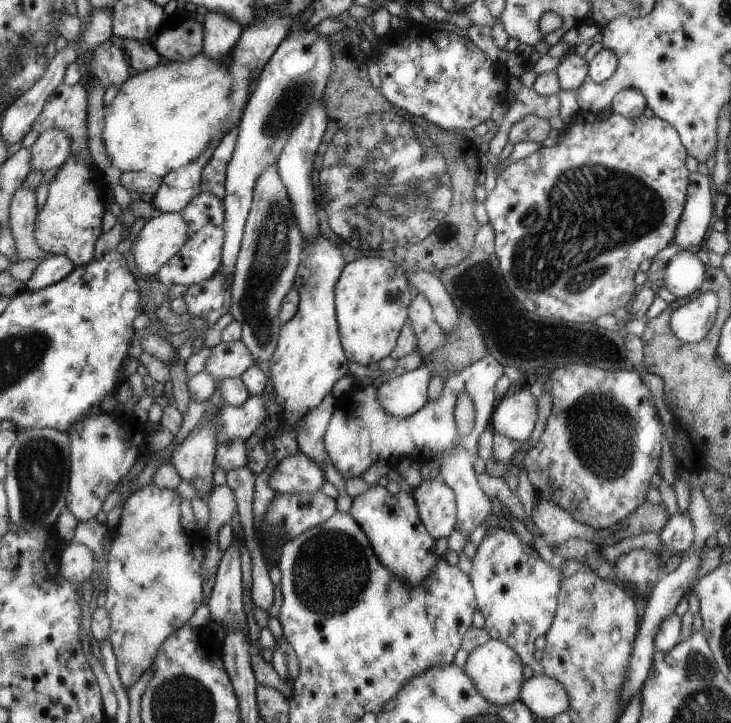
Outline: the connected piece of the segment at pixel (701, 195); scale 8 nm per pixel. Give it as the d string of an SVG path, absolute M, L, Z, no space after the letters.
M694 172L685 202L685 214L670 245L676 244L686 250L698 246L704 240L714 214L714 193L710 184L712 182L708 174Z

